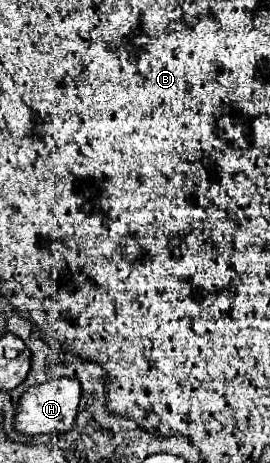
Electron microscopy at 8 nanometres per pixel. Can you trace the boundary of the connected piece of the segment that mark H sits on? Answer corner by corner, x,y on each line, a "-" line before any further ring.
58,377
52,381
46,381
42,385
34,385
28,391
24,391
22,399
18,401
18,413
16,413
16,429
24,435
38,435
38,433
66,433
72,429
74,419
78,415
78,403
80,403
80,381
72,377

